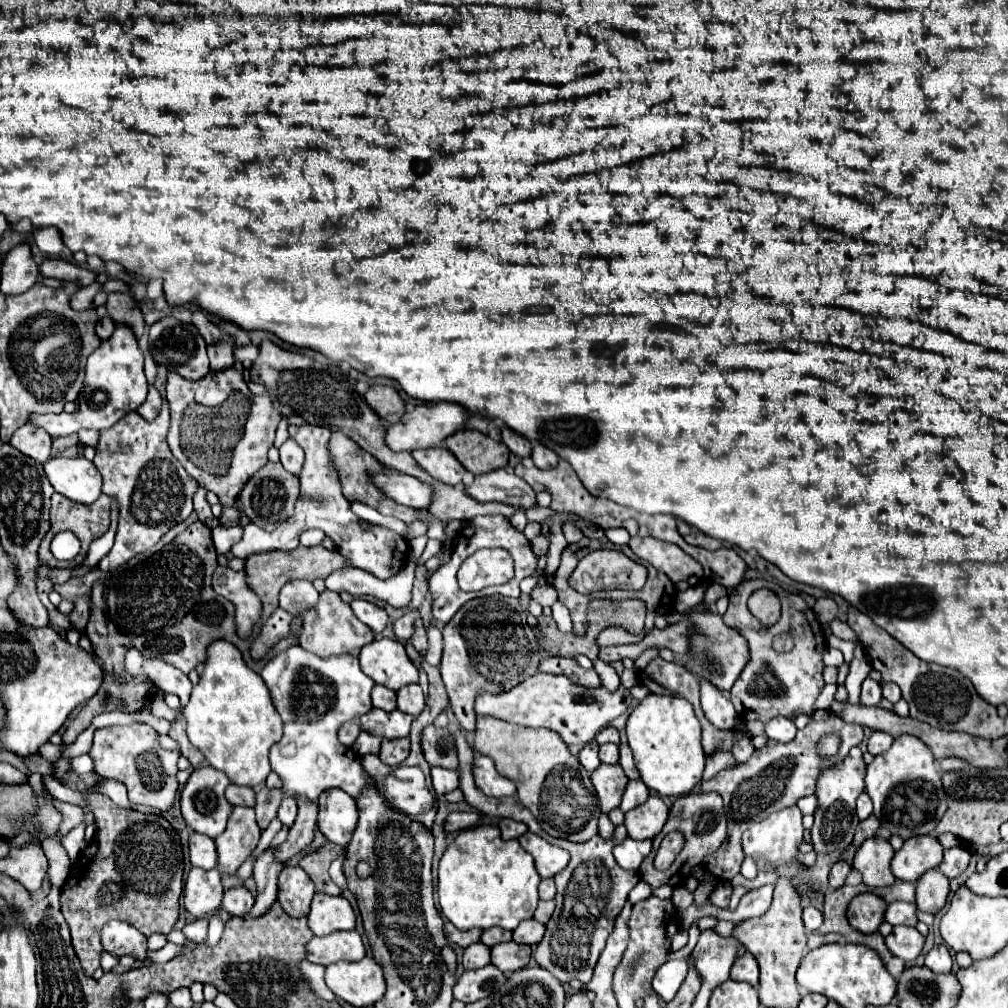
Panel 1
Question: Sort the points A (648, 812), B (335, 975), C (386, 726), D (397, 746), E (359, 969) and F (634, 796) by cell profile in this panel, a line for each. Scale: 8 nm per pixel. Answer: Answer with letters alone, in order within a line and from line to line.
A
B E
C
D
F

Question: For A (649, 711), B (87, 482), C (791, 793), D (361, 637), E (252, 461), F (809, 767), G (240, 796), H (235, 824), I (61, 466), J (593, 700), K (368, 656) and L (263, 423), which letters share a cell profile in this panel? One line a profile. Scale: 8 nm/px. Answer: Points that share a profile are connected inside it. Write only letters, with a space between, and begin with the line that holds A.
A
B I
C F
D
E L
G
H
J
K

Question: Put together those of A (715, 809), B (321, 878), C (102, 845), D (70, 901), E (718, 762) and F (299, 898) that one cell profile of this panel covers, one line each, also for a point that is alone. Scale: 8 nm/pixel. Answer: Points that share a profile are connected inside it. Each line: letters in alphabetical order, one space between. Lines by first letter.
A
B
C D
E
F

